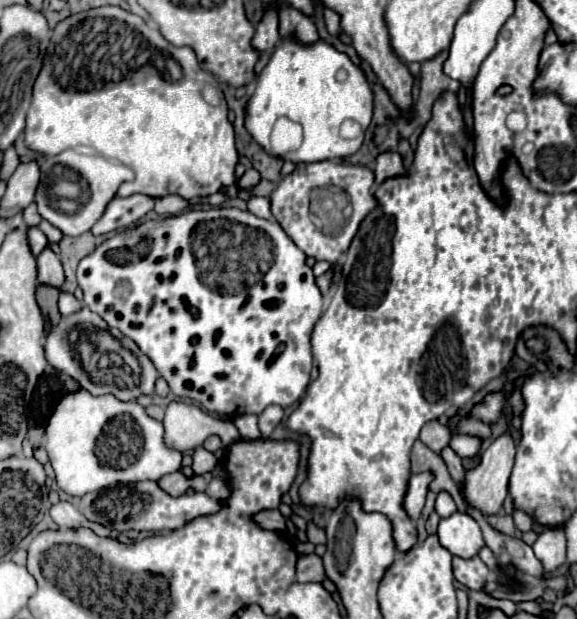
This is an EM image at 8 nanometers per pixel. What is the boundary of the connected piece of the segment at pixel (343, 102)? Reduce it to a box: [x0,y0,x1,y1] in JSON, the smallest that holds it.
[246,37,372,163]

